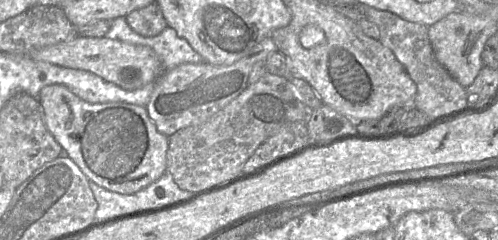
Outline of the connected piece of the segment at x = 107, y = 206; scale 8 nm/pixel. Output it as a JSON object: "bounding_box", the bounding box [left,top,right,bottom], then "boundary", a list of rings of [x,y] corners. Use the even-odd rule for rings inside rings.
{"bounding_box":[89,171,195,223],"boundary":[[[168,171],[155,182],[133,194],[112,192],[91,181],[89,186],[97,203],[94,215],[96,223],[146,212],[195,197],[195,193],[180,189]]]}

